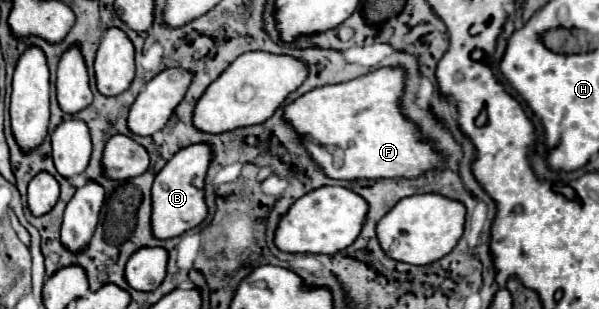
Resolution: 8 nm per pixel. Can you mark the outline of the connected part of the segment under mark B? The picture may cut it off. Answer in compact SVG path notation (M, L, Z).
M194 144L174 154L166 166L156 174L152 184L152 236L158 240L180 236L196 228L206 218L204 202L204 178L210 166L210 148L206 144Z

